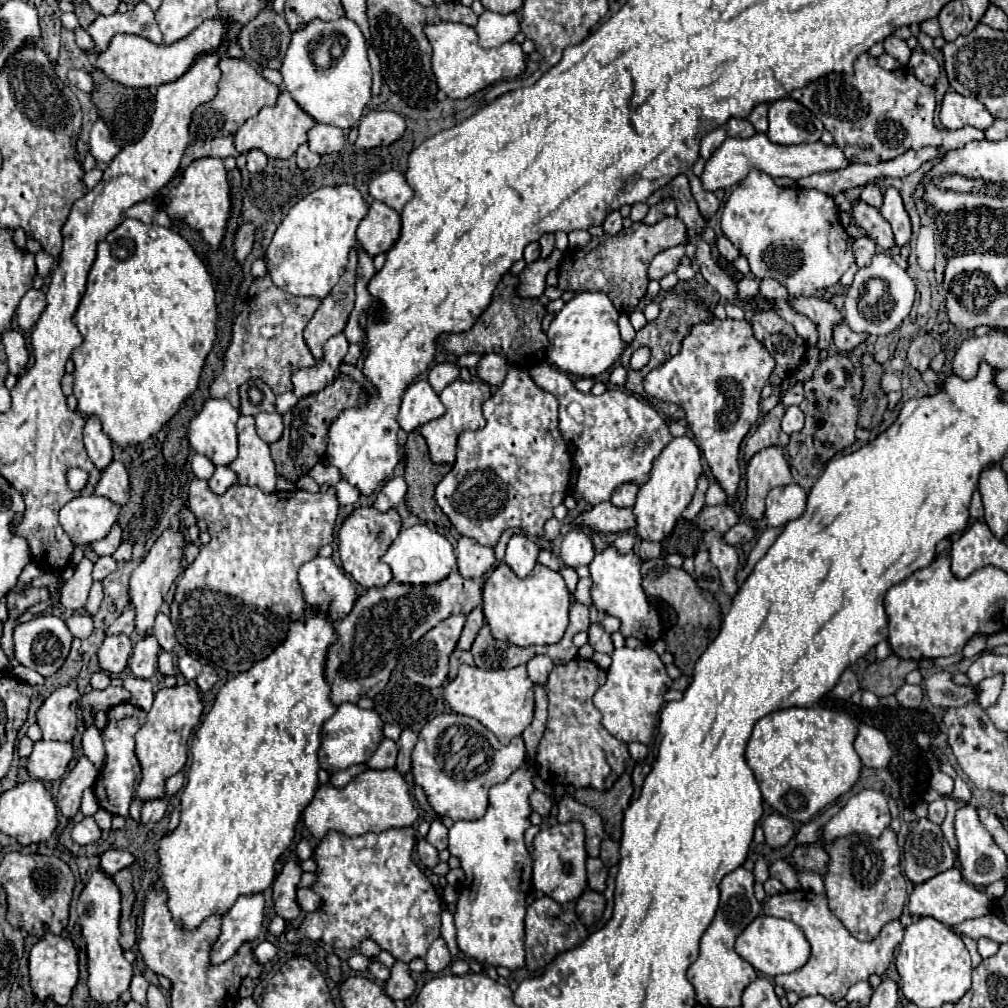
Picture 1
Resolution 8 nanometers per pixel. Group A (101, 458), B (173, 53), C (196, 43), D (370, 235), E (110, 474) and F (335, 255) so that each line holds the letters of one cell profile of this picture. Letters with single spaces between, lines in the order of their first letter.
A
B C
D
E
F

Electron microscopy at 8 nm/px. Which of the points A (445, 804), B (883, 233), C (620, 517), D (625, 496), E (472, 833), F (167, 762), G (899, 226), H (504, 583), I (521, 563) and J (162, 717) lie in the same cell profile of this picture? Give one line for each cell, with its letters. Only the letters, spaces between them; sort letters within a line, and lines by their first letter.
A
B
C
D
E
F J
G
H
I

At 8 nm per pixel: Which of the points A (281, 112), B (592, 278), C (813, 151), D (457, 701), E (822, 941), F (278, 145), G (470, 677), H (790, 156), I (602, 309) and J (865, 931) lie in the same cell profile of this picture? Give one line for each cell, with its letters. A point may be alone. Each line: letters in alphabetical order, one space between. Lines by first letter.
A F
B
C H
D G
E
I
J

